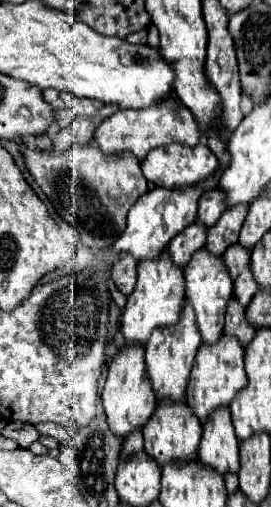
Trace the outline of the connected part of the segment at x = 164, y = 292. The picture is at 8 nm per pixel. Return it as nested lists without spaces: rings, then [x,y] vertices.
[[[161,254],[155,260],[143,260],[137,268],[137,284],[133,294],[127,298],[127,306],[121,314],[121,332],[127,346],[145,346],[155,328],[175,326],[181,318],[181,308],[185,300],[185,284],[183,272],[177,270],[169,260],[169,254]]]

